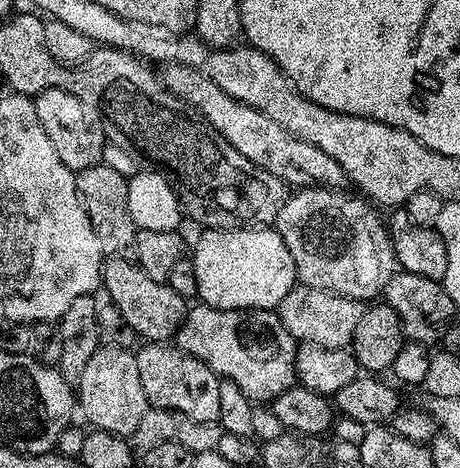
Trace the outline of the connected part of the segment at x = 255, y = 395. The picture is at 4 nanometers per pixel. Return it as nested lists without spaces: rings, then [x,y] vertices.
[[[194,304],[176,333],[175,344],[207,363],[218,377],[235,382],[253,403],[272,403],[297,381],[293,361],[299,343],[272,309],[216,309]]]

